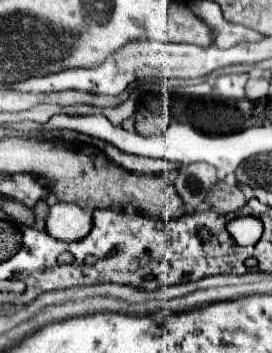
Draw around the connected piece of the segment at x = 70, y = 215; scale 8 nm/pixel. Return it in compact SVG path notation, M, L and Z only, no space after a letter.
M55 203L47 215L45 231L61 241L83 239L93 225L93 215L77 203Z

